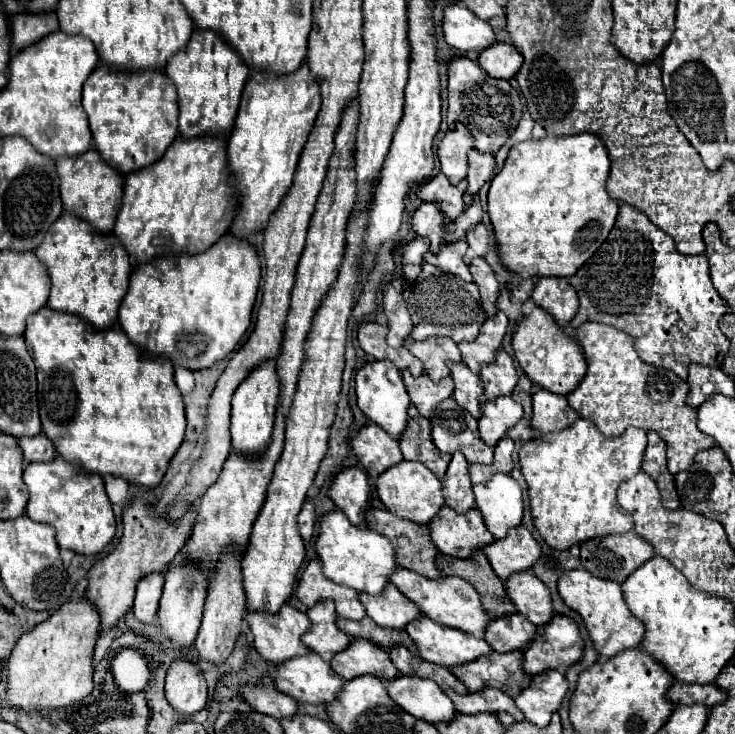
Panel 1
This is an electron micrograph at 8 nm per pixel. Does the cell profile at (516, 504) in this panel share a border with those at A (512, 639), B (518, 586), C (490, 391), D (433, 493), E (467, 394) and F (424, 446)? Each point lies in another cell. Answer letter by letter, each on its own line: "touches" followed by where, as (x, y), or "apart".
A: apart
B: apart
C: apart
D: apart
E: apart
F: apart

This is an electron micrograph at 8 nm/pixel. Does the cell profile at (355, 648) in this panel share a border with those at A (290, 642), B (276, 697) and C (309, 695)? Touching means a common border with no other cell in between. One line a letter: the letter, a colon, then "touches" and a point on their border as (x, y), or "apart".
A: apart
B: apart
C: touches (334, 671)

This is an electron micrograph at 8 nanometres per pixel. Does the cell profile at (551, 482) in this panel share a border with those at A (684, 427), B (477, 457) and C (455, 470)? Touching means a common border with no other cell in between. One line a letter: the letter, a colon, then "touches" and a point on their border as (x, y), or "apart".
A: touches (614, 435)
B: apart
C: apart

